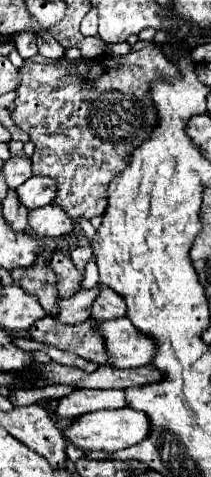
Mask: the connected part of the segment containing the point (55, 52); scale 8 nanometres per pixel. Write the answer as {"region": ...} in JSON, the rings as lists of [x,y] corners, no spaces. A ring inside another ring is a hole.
{"region":[[[40,33],[36,35],[36,43],[38,43],[38,53],[46,59],[60,59],[64,57],[64,47],[56,45],[50,37],[50,33]]]}

